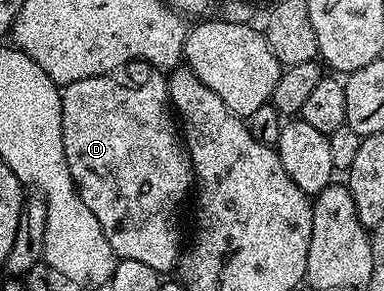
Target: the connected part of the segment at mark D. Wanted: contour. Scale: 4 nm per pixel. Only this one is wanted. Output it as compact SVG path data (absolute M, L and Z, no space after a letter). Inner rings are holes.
M132 60L129 64L119 66L107 74L99 74L95 78L83 78L79 82L64 85L61 94L61 109L63 110L63 150L67 154L67 166L71 170L71 178L77 187L77 193L83 198L87 210L95 214L99 226L103 226L103 234L107 234L107 242L111 242L113 255L131 262L144 262L159 274L169 274L178 267L183 243L181 244L181 228L177 225L177 211L195 184L193 163L189 160L189 152L185 149L184 139L179 131L178 121L169 103L169 82L162 69L148 64L145 60Z

